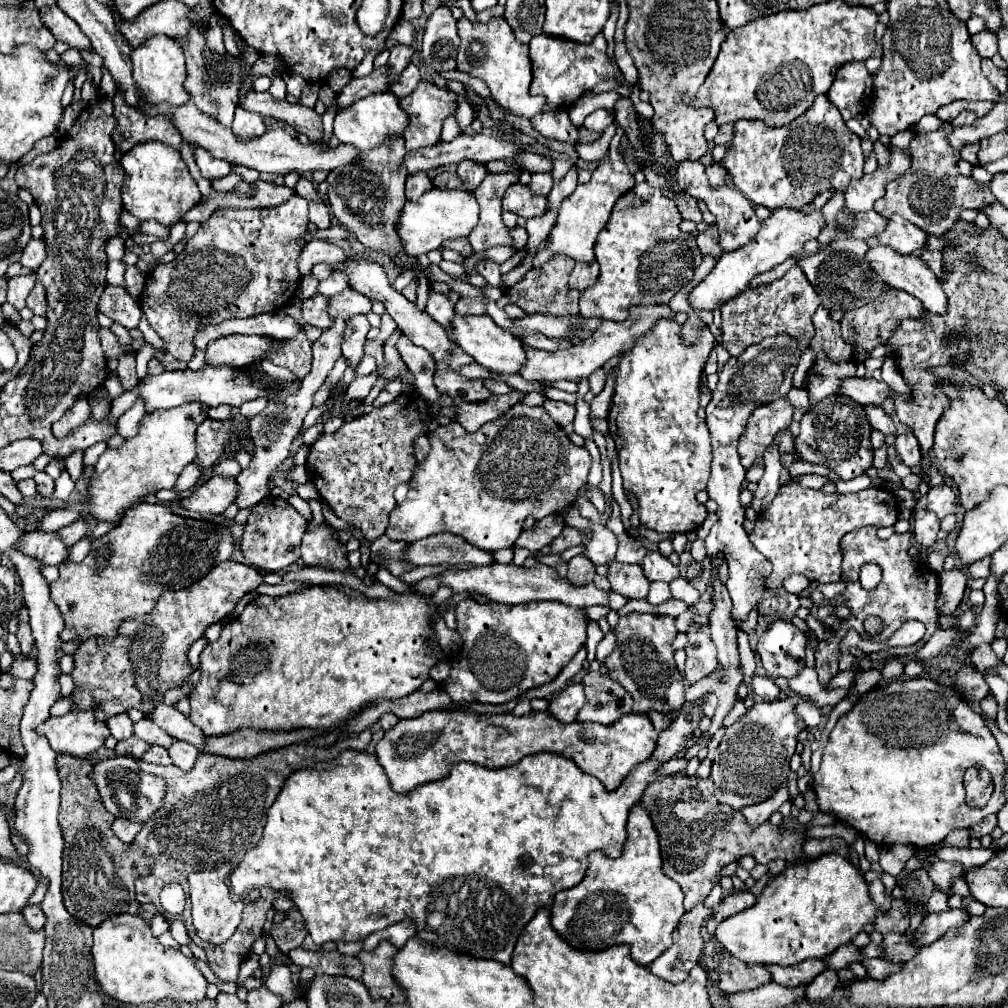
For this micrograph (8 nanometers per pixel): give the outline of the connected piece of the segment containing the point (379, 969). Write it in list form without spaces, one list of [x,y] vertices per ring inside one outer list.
[[[382,940],[374,952],[360,952],[358,958],[364,964],[362,982],[370,990],[372,998],[386,998],[390,1004],[406,1002],[406,992],[400,990],[396,978],[392,976],[392,964],[398,948]]]

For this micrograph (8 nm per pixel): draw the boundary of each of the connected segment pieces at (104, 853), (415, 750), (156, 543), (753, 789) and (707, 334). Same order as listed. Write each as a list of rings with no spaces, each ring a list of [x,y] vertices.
[[[58,756],[58,774],[62,780],[60,802],[60,828],[64,836],[64,872],[62,894],[66,910],[84,920],[90,926],[98,926],[104,920],[118,914],[140,914],[140,902],[134,892],[134,878],[148,874],[154,864],[152,858],[132,844],[120,842],[112,832],[114,816],[100,804],[96,782],[90,778],[90,770],[96,760],[80,760],[72,756]]]
[[[432,710],[418,718],[400,720],[394,728],[390,728],[376,744],[376,758],[386,770],[392,788],[400,794],[408,794],[426,782],[448,776],[456,762],[502,768],[538,752],[566,756],[574,760],[582,772],[596,776],[606,790],[616,790],[634,766],[652,758],[656,740],[658,732],[648,714],[634,712],[622,716],[612,726],[602,726],[592,722],[560,724],[548,712],[528,712],[524,716],[506,712],[482,716],[464,710]]]
[[[148,504],[132,508],[108,534],[92,540],[92,550],[80,564],[60,564],[60,578],[50,586],[50,598],[58,606],[64,618],[64,630],[60,638],[64,642],[78,640],[84,642],[92,636],[116,638],[116,632],[124,620],[148,614],[164,590],[186,588],[204,578],[216,564],[230,560],[236,550],[236,540],[224,524],[214,524],[208,520],[194,520],[172,514],[164,504]]]
[[[792,696],[774,702],[756,702],[752,710],[726,728],[710,774],[720,804],[728,804],[736,810],[750,804],[760,804],[762,800],[774,796],[776,788],[786,782],[790,758],[796,752],[796,734],[806,728],[804,720],[794,712],[794,706],[802,700],[802,696]]]
[[[658,320],[656,326],[640,336],[640,340],[620,356],[614,368],[614,402],[608,414],[610,436],[616,442],[620,472],[624,478],[624,490],[638,496],[640,522],[656,532],[696,532],[706,520],[706,506],[696,500],[696,494],[706,488],[712,464],[712,444],[706,422],[696,414],[700,378],[704,364],[714,348],[714,334],[704,328],[698,344],[684,346],[680,340],[680,324],[674,320]]]

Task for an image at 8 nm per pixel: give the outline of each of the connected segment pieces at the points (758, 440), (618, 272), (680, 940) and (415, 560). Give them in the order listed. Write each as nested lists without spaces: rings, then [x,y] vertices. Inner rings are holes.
[[[786,398],[756,408],[756,412],[750,416],[746,432],[740,436],[738,442],[740,460],[746,470],[754,464],[756,458],[762,456],[762,452],[770,446],[774,436],[790,426],[792,416],[794,408]]]
[[[644,182],[622,194],[612,210],[608,224],[598,234],[594,252],[600,264],[600,276],[598,282],[580,296],[580,316],[620,322],[628,318],[628,308],[636,304],[668,304],[670,298],[694,278],[694,272],[702,262],[696,236],[680,232],[680,212],[674,200],[666,198],[660,190],[648,188],[650,186]]]
[[[704,904],[686,912],[674,932],[674,944],[658,956],[648,968],[662,980],[680,984],[688,978],[688,972],[698,964],[700,952],[704,948],[700,928],[702,922],[712,914]]]
[[[434,534],[422,540],[416,540],[406,546],[404,560],[412,566],[426,566],[426,564],[494,564],[496,558],[490,552],[484,552],[464,538],[456,534]]]

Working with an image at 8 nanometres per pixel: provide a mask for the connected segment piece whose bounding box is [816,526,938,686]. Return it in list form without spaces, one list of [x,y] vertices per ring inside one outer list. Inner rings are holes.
[[[868,526],[868,528],[860,528],[860,530],[852,530],[848,532],[840,546],[842,546],[842,576],[848,580],[848,588],[844,590],[844,600],[846,606],[852,610],[852,616],[848,620],[842,622],[838,634],[834,634],[832,638],[828,640],[822,640],[818,644],[818,652],[816,652],[816,672],[820,676],[820,684],[826,686],[830,682],[832,676],[838,674],[838,658],[840,658],[840,640],[844,638],[844,634],[854,628],[862,638],[870,638],[866,632],[864,632],[864,618],[866,616],[878,616],[882,618],[884,622],[884,632],[880,636],[874,636],[870,640],[874,642],[882,642],[882,640],[888,640],[904,622],[908,620],[918,620],[926,626],[926,634],[924,638],[914,644],[914,646],[908,646],[908,648],[888,648],[884,652],[876,652],[876,654],[866,654],[862,652],[860,648],[852,648],[852,656],[856,658],[870,658],[872,662],[876,662],[876,666],[884,664],[890,656],[892,658],[904,658],[904,656],[912,656],[914,652],[918,652],[926,642],[928,638],[936,632],[936,620],[938,620],[938,612],[936,612],[936,596],[938,596],[938,576],[936,572],[928,570],[928,568],[922,568],[922,566],[916,566],[910,556],[908,556],[908,548],[912,544],[912,534],[906,532],[906,534],[894,534],[890,536],[888,540],[880,540],[876,536],[876,528]],[[866,562],[874,562],[882,568],[882,580],[880,584],[874,588],[874,590],[864,590],[858,582],[858,574],[860,574],[860,568],[866,564]]]

